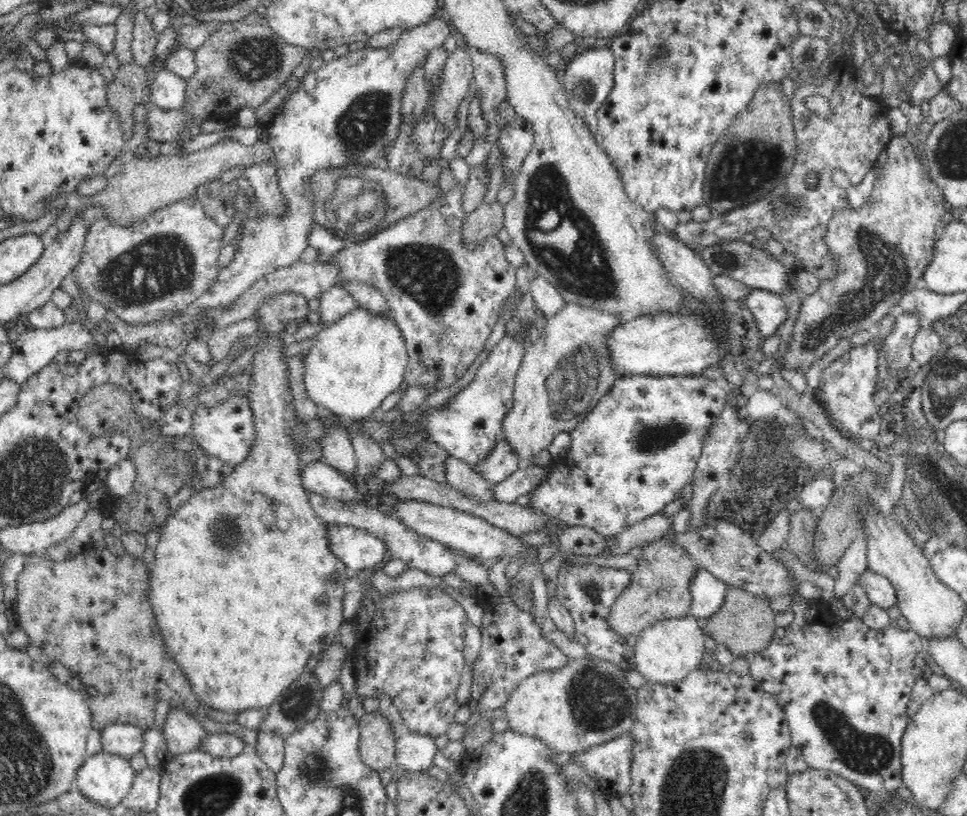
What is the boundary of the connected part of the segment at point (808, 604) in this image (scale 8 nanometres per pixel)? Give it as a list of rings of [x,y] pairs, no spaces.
[[[794,575],[793,594],[790,595],[793,600],[791,609],[793,612],[793,621],[787,627],[777,627],[770,644],[761,651],[753,653],[747,658],[749,662],[749,674],[759,685],[772,696],[777,698],[778,704],[782,706],[786,713],[787,721],[791,731],[791,744],[800,749],[804,760],[808,766],[816,770],[827,770],[828,772],[839,774],[842,778],[853,782],[858,787],[877,792],[878,794],[894,793],[902,784],[901,767],[901,740],[909,724],[908,706],[914,683],[919,679],[914,666],[914,658],[922,650],[921,636],[914,631],[907,630],[899,624],[891,624],[882,628],[882,630],[872,630],[868,628],[863,619],[851,618],[849,620],[838,620],[828,610],[828,603],[818,602],[817,600],[806,600],[799,595],[798,582]]]

